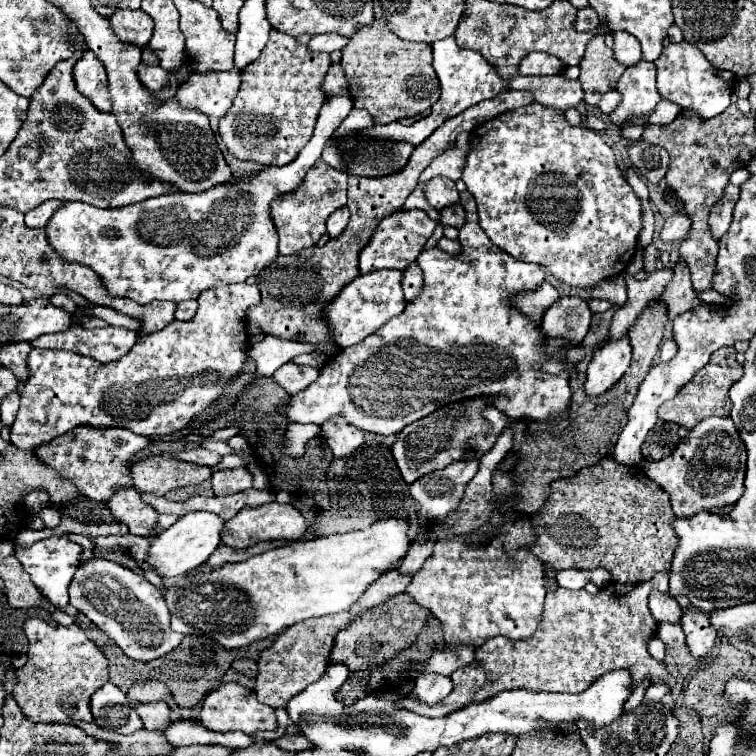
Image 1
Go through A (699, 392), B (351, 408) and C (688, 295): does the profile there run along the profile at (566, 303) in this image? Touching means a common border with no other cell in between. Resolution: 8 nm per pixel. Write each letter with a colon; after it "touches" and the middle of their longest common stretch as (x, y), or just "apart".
A: apart
B: touches (557, 337)
C: apart

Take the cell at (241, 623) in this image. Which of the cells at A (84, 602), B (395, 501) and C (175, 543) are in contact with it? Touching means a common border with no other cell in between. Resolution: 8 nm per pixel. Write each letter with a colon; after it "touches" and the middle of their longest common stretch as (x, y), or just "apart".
A: touches (170, 615)
B: touches (370, 525)
C: touches (182, 575)

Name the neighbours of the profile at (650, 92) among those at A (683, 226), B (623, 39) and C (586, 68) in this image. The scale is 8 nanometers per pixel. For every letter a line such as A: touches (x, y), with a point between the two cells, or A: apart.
A: apart
B: touches (635, 64)
C: touches (620, 77)

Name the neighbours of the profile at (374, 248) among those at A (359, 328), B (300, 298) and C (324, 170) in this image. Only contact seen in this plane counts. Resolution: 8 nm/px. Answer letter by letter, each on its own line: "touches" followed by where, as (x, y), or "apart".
A: touches (382, 268)
B: touches (371, 237)
C: apart

